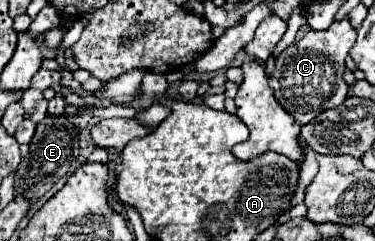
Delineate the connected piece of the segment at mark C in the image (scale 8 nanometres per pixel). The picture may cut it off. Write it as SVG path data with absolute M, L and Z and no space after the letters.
M349 16L333 22L327 30L311 30L300 40L295 40L285 52L275 58L275 70L269 76L269 86L275 92L277 102L293 116L295 122L307 124L327 108L335 108L349 98L349 86L343 80L347 70L345 60L357 30L351 26Z

